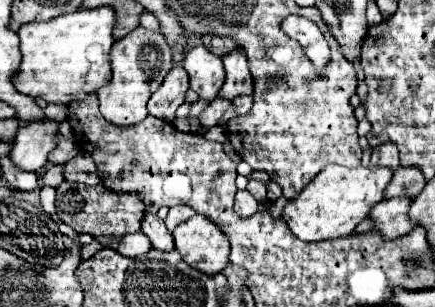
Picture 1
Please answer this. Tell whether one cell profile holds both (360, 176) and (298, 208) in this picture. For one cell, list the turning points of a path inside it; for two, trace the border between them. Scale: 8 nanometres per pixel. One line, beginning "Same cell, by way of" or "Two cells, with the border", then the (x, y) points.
Same cell, by way of (331, 193)

